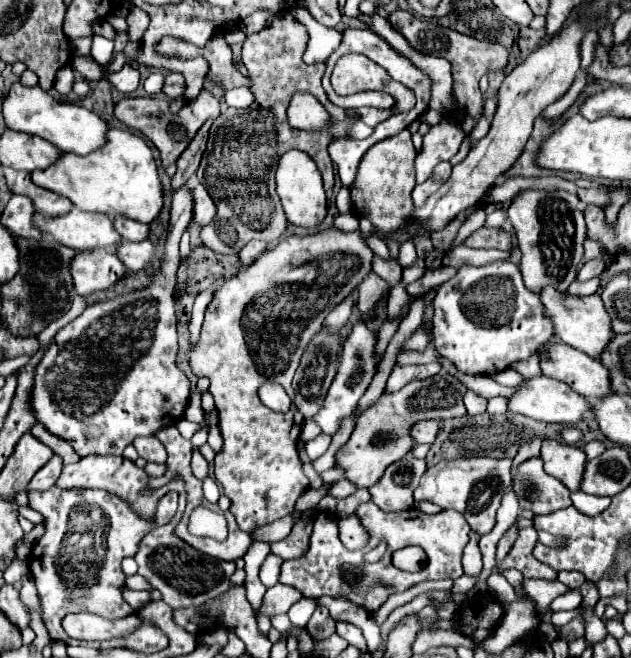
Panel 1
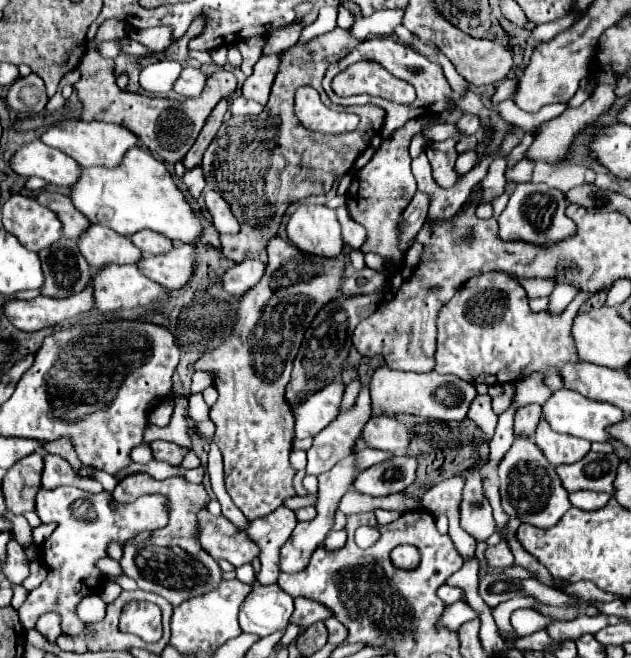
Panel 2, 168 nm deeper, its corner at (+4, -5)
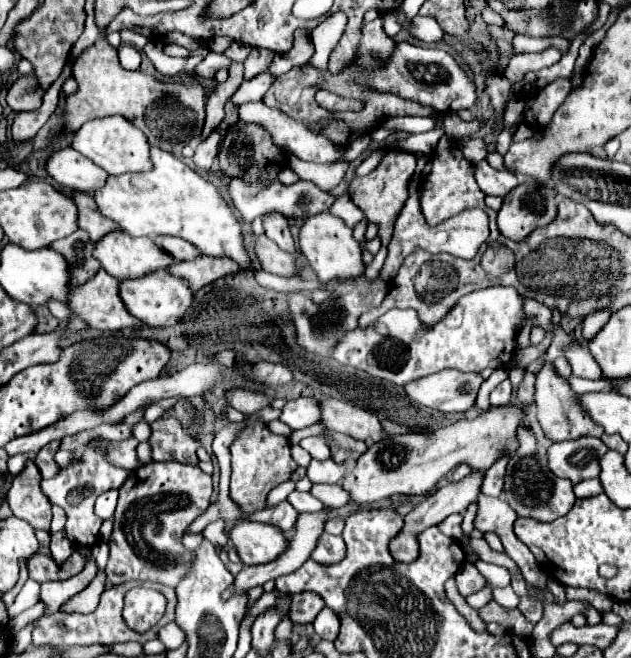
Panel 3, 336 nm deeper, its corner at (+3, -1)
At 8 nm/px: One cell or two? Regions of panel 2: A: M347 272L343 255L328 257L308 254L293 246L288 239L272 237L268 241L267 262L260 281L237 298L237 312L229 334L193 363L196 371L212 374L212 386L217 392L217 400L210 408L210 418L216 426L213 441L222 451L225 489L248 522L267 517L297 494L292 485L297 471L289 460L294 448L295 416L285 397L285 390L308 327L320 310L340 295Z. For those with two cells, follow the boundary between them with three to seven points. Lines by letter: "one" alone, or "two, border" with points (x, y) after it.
A: one

